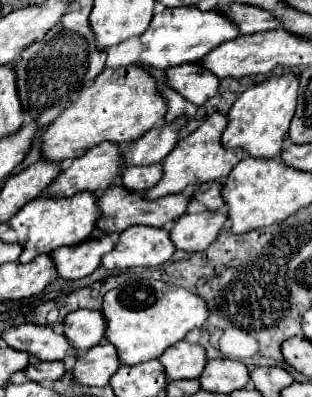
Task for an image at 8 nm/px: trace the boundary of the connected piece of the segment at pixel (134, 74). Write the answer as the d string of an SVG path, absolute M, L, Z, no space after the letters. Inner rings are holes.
M138 65L104 69L90 87L86 87L78 101L66 107L54 123L50 123L40 135L40 153L42 161L62 163L84 155L94 145L102 141L110 143L128 143L142 137L152 129L166 113L166 101L156 93L154 79Z

